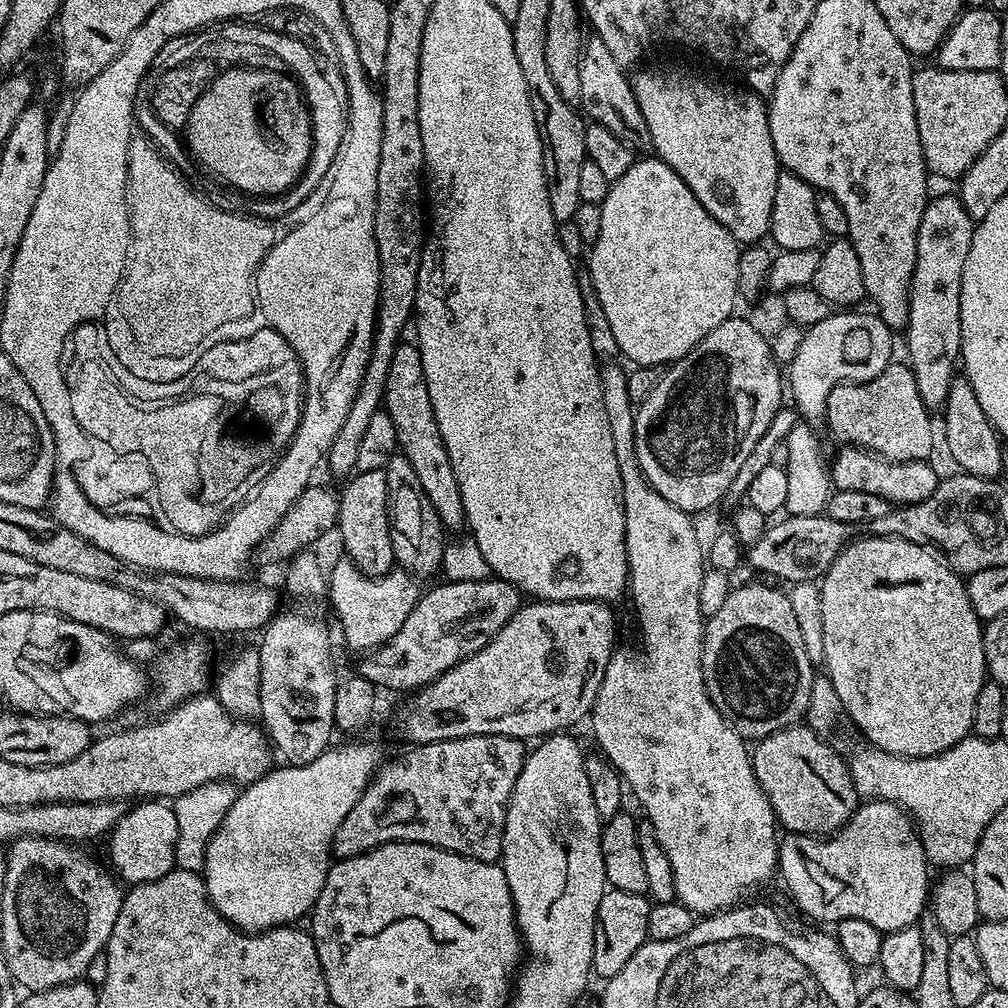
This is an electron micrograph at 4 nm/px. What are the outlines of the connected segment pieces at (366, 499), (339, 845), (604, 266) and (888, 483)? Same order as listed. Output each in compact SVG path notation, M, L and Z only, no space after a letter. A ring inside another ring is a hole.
M384 469L356 472L348 482L349 484L344 489L341 487L338 492L340 498L338 533L340 532L340 540L344 543L343 555L369 576L391 572L394 561L388 526L388 491Z
M463 736L453 740L439 740L433 744L417 744L409 749L405 756L389 764L387 761L377 771L362 798L358 798L354 810L342 818L342 826L338 826L332 839L332 856L357 856L379 844L405 840L444 848L466 858L497 863L504 850L508 799L512 797L518 774L524 765L525 741L515 740L513 736Z
M640 158L622 174L622 178L611 181L608 193L603 204L602 210L602 230L598 230L598 238L590 246L592 257L588 260L587 275L592 278L592 285L598 294L598 302L602 302L602 310L606 310L606 322L610 322L610 330L614 333L614 342L618 342L620 356L623 359L633 360L631 363L636 366L667 366L681 360L710 330L722 326L733 315L732 312L738 305L738 258L740 257L741 245L732 237L730 230L722 226L711 214L694 198L690 186L674 174L674 170L659 158Z
M844 446L830 464L831 487L836 490L866 490L866 494L878 494L889 505L921 504L939 486L941 477L931 468L928 460L894 462L884 460L871 452L855 446Z

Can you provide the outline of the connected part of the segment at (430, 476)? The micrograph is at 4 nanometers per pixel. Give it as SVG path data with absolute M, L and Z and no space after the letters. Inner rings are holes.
M401 342L396 345L394 358L390 358L390 374L386 374L386 390L382 401L383 411L390 414L394 421L396 442L399 455L407 458L410 466L418 473L422 482L422 490L426 490L426 498L430 498L430 506L438 514L441 524L445 529L465 527L464 507L462 506L462 494L458 490L458 478L454 478L454 466L450 466L450 454L446 454L446 446L442 442L442 434L438 430L438 422L434 418L434 406L430 406L430 390L426 390L426 374L422 370L422 354L415 343Z

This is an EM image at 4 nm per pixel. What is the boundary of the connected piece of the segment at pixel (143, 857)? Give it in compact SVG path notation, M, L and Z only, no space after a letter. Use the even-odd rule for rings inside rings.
M140 802L137 808L129 807L127 811L125 811L123 818L117 822L112 827L112 831L110 835L107 837L106 842L108 842L108 856L112 859L112 864L110 863L110 868L113 873L125 885L131 886L134 884L149 884L150 882L154 882L158 878L162 878L166 873L171 872L173 868L176 867L176 843L178 842L178 818L174 818L174 810L172 809L172 804L168 802Z

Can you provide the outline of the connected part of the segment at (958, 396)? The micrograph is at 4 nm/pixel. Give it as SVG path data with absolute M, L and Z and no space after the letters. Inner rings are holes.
M963 374L953 376L950 390L944 399L942 409L944 415L944 444L952 455L961 473L977 476L983 480L999 477L1000 467L1004 464L1002 441L996 433L996 427L986 418L986 410L978 403L978 394L974 394L974 386L970 386L968 377Z

